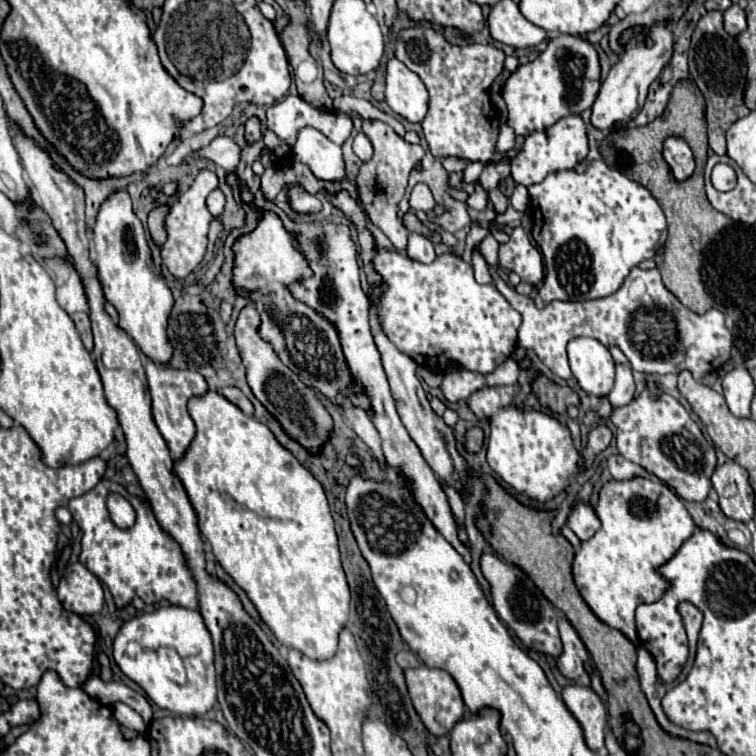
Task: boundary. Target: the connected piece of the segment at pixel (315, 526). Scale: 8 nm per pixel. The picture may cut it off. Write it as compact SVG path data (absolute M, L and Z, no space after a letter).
M208 390L202 396L194 396L188 400L188 410L190 416L196 424L196 438L192 440L188 452L184 454L182 460L174 462L174 474L182 480L188 498L198 514L198 526L202 536L210 542L212 552L216 556L216 560L220 562L220 566L234 578L234 582L250 596L250 600L256 604L262 620L268 624L268 628L274 632L274 636L288 648L296 648L302 654L306 654L308 658L330 658L336 652L338 646L338 634L342 630L342 626L348 620L348 606L350 606L350 588L346 582L346 574L342 570L342 562L340 562L340 550L338 550L338 538L334 532L334 520L332 520L332 512L324 494L322 484L296 460L296 456L284 448L276 436L270 432L270 428L250 416L246 416L238 406L234 406L230 400L226 400L220 392L216 390Z

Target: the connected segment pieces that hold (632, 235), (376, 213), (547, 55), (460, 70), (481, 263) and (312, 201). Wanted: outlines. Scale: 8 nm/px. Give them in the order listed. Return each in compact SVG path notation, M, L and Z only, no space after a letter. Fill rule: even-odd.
M594 160L586 168L586 172L578 174L576 170L560 170L552 172L544 178L544 182L534 184L528 188L530 192L530 204L534 212L534 228L532 238L536 240L542 258L544 258L544 282L538 288L538 294L534 298L536 306L542 308L550 304L552 300L594 300L614 294L622 282L626 280L628 272L638 266L642 260L654 258L656 254L656 267L660 272L660 266L664 262L664 248L661 255L656 253L660 236L668 231L668 221L664 218L664 212L660 204L654 200L654 196L640 186L638 182L626 178L622 172L608 168L604 160Z
M364 120L362 132L372 140L374 156L372 156L370 162L364 162L358 170L356 182L358 182L358 188L360 188L360 202L362 202L368 218L370 218L370 222L382 228L382 232L390 238L392 246L398 252L406 252L410 232L398 220L396 212L398 212L398 202L400 202L400 198L404 194L404 188L408 184L408 174L424 158L424 148L420 144L406 142L386 122L380 122L380 120Z
M560 34L548 40L546 50L530 64L518 66L502 88L502 98L508 108L508 126L516 136L528 136L536 130L554 126L560 118L580 114L592 108L600 92L600 60L596 46L572 34Z
M414 26L398 34L396 58L402 60L412 72L416 72L428 88L430 102L428 114L422 120L422 128L434 156L458 156L482 162L496 162L502 156L516 156L516 150L508 150L504 154L494 150L498 140L498 112L490 102L488 88L502 72L502 50L492 44L450 46L440 32Z
M478 248L472 250L472 268L474 268L474 276L476 276L476 282L478 282L478 284L490 284L492 276L490 276L488 264L486 264L486 260L484 260L484 256L480 254Z
M290 186L290 202L292 202L294 210L300 214L310 214L310 212L320 210L320 200L310 196L304 188Z

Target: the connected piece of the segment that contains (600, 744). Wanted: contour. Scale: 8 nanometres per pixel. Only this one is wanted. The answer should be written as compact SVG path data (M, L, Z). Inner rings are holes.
M566 686L562 700L580 722L586 746L594 752L604 750L604 738L608 728L608 712L602 698L586 686Z

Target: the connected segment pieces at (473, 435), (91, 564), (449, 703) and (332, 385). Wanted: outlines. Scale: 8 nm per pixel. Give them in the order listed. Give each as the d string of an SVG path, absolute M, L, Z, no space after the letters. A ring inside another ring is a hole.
M479 427L469 429L464 438L464 447L467 452L473 454L480 451L484 444L484 432Z
M110 480L98 482L90 492L72 498L68 510L74 516L74 522L82 530L82 554L80 562L90 568L112 592L112 598L118 608L126 606L134 596L140 596L146 604L156 604L168 600L170 604L180 604L186 608L198 608L198 592L192 580L192 574L186 566L184 554L178 544L160 528L148 504L140 502L128 490ZM110 492L122 494L136 510L136 524L128 530L120 530L112 524L106 510L106 496Z
M420 666L414 670L404 670L404 674L406 674L406 684L408 684L412 704L418 710L424 726L434 736L446 736L454 728L454 724L458 724L462 718L466 718L466 706L462 702L460 690L448 672L438 670L438 668Z
M260 210L258 224L252 232L240 236L234 246L234 268L232 268L232 286L236 294L246 296L256 304L260 314L258 334L266 340L282 364L286 364L300 380L334 402L336 410L342 412L342 406L336 402L336 396L344 394L356 408L370 414L370 398L366 392L354 392L352 372L342 354L340 338L336 326L324 318L314 308L296 300L290 292L290 284L310 278L314 272L306 256L296 248L296 234L286 230L280 216L272 210Z

